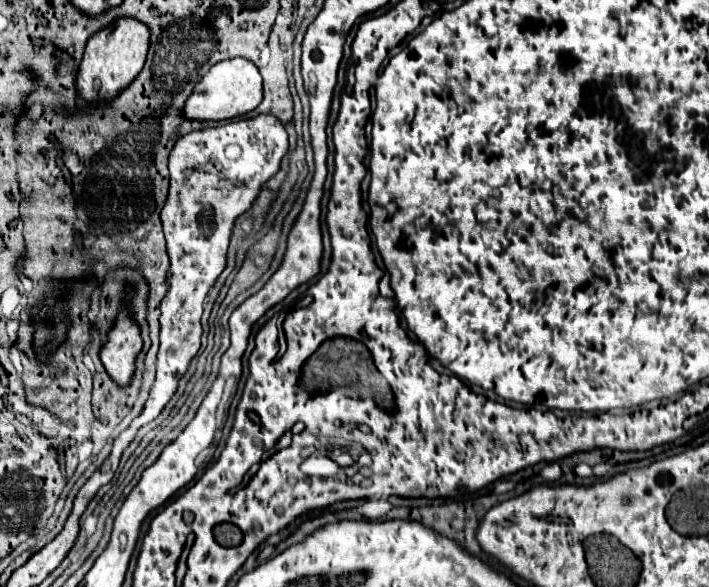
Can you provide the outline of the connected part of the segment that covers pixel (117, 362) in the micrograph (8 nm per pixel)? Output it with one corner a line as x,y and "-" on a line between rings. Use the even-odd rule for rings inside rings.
121,310
113,330
109,332
109,340
101,350
101,360
109,376
119,386
127,386
131,382
135,370
135,356
139,350
141,350
139,326
129,314
129,310

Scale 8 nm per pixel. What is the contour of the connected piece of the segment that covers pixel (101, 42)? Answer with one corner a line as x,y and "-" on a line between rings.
119,18
115,24
99,30
91,40
87,40
85,56
77,74
77,90
79,98
85,102
101,102
117,96
121,88
125,88
143,68
147,50
149,50
149,28
147,24
135,18

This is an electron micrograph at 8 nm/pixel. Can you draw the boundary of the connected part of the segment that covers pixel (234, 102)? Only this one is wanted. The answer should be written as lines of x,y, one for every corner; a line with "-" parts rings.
231,58
227,62
215,64
193,88
187,104
183,106
183,116
187,120
231,120
255,110
263,100
261,74
257,66
245,58

